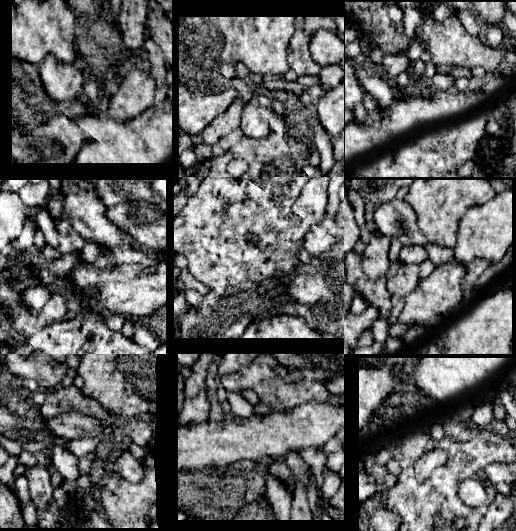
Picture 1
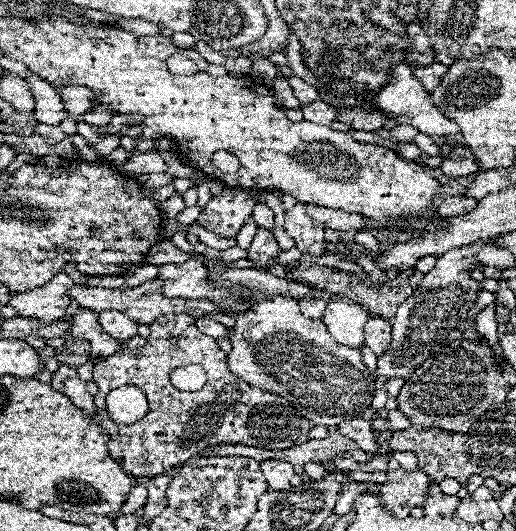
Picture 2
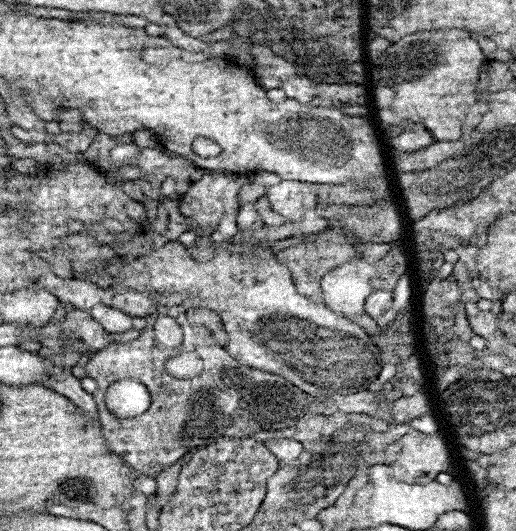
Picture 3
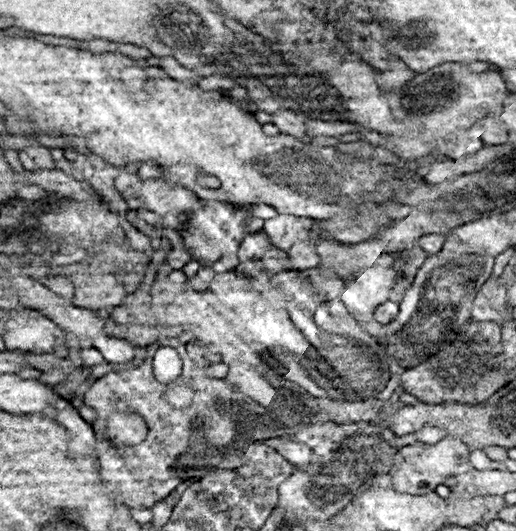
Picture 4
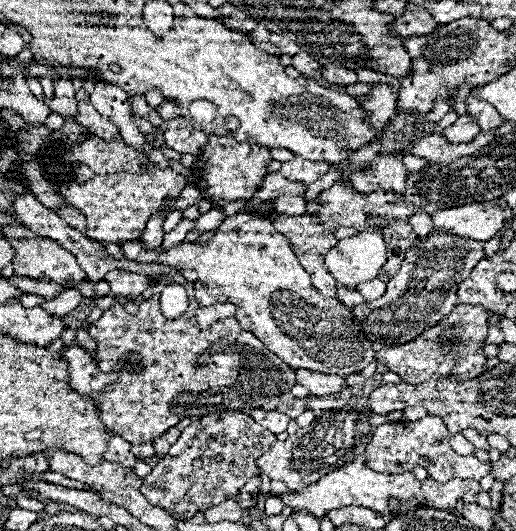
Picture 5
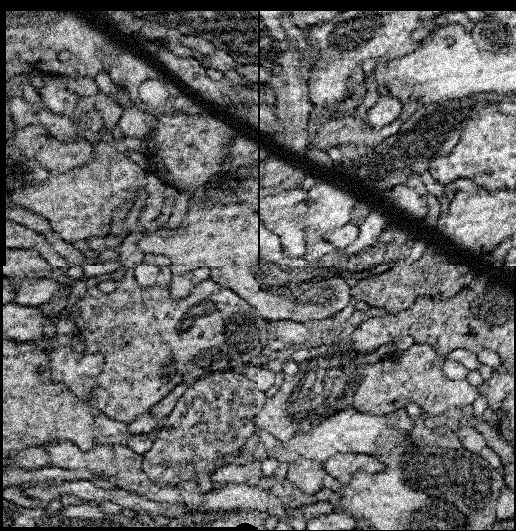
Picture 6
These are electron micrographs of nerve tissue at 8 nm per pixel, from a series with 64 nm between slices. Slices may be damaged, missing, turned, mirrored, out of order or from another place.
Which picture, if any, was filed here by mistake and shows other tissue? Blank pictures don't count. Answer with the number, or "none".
1

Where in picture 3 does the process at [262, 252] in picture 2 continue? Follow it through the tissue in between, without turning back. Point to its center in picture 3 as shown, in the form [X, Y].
[249, 220]

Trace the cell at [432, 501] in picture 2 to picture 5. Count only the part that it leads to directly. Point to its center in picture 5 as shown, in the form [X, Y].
[356, 486]

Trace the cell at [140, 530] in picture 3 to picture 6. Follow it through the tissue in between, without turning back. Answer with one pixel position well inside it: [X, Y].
[108, 433]

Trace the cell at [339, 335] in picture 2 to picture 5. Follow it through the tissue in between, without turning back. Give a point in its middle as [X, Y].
[356, 260]

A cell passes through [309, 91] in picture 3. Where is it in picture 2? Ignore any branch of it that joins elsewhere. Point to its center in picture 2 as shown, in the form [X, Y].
[322, 113]

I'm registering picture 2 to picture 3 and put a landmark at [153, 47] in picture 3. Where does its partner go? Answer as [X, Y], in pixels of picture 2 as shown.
[179, 57]

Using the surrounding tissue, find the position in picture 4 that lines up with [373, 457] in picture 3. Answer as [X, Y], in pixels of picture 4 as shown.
[379, 465]

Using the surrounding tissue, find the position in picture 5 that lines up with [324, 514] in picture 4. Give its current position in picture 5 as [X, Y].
[300, 487]

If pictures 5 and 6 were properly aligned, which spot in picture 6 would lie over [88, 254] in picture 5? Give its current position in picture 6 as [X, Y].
[58, 256]

